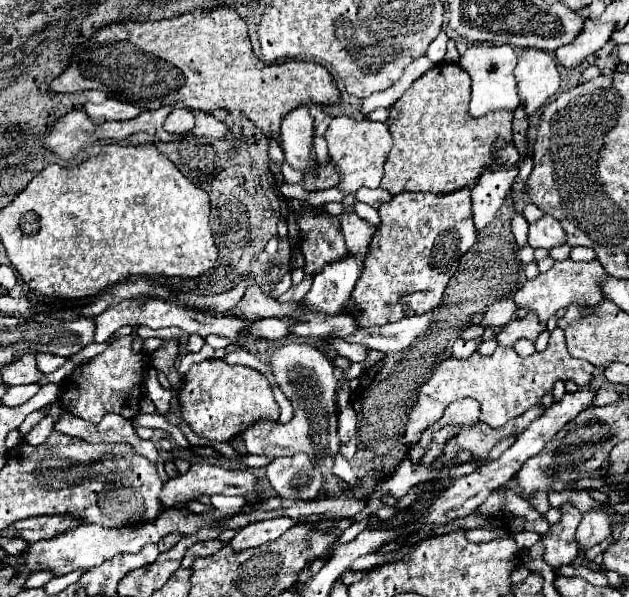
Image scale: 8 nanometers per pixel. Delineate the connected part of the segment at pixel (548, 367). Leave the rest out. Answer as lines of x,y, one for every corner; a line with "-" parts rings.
560,327
552,331
546,351
534,353
530,357
520,357
512,347
496,347
492,355
472,355
468,359
446,359
442,361
430,381
426,381
420,391
414,409
408,415
406,425
406,443
414,445
420,439
420,433
436,423
444,409
464,397
472,397
480,401
482,413
480,421
488,423
490,427
502,427
506,421
526,413
532,405
540,403
542,395
554,387
558,379
574,381
576,385
586,385
592,379
594,365
584,359
574,359
566,349
566,339

